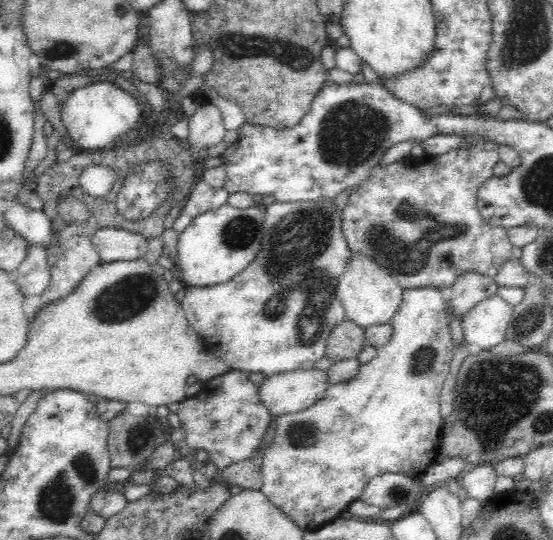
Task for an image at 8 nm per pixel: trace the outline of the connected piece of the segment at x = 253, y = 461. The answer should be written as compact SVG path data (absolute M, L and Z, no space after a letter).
M272 424L267 428L261 445L255 450L255 453L243 461L228 465L219 471L218 479L229 487L239 486L244 490L261 490L262 459L275 433L275 426Z

